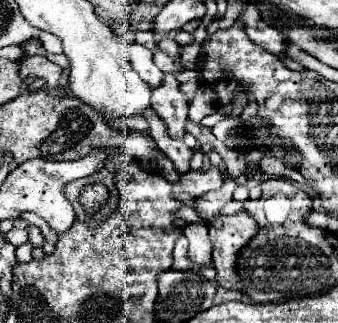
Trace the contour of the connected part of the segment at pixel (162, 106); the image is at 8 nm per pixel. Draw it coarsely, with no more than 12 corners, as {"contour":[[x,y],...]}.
{"contour":[[163,74],[151,106],[181,140],[189,104],[175,74]]}

